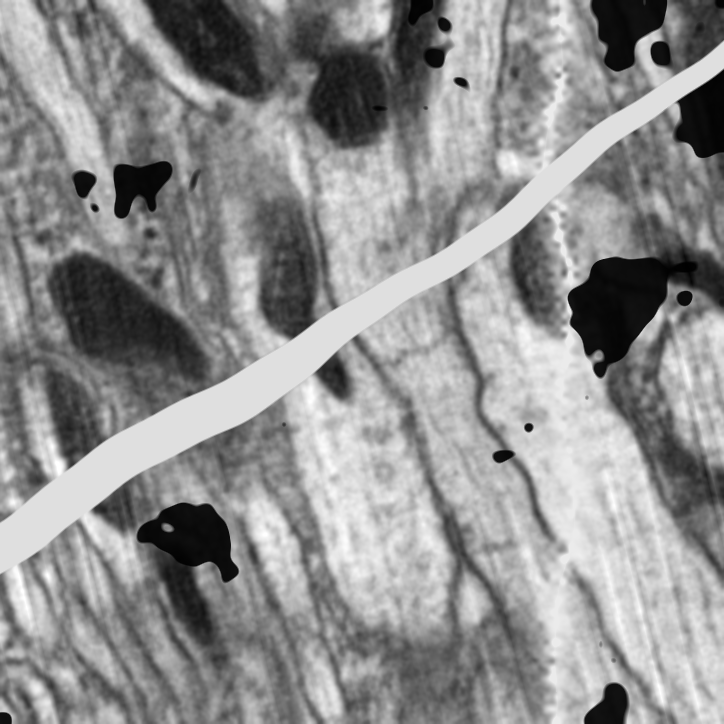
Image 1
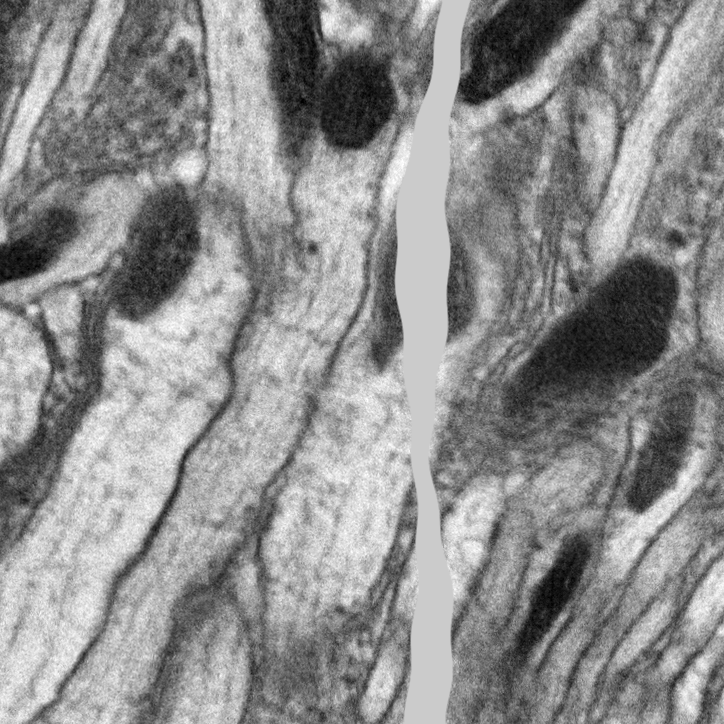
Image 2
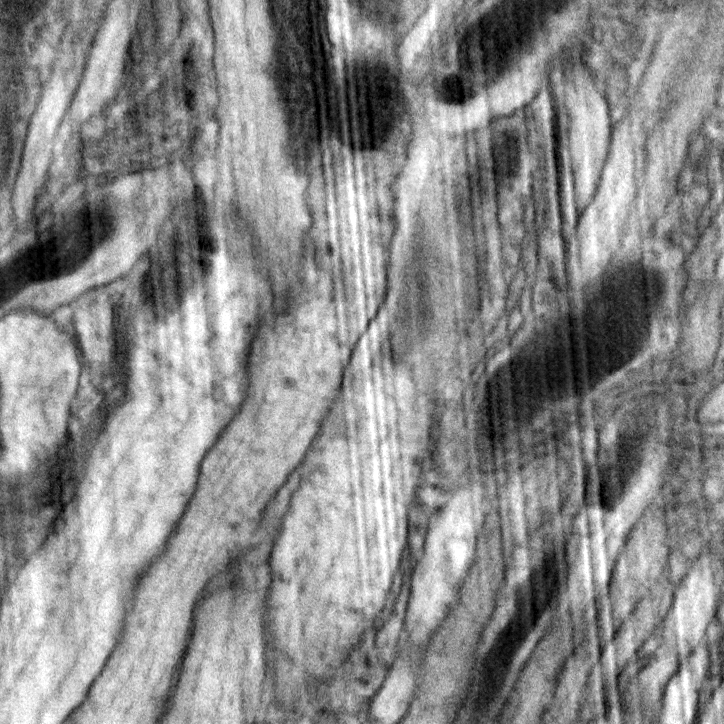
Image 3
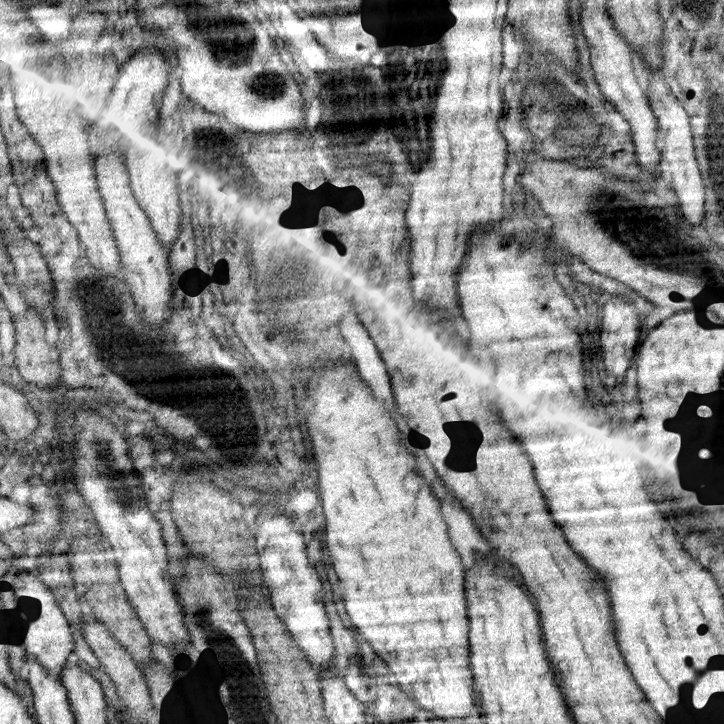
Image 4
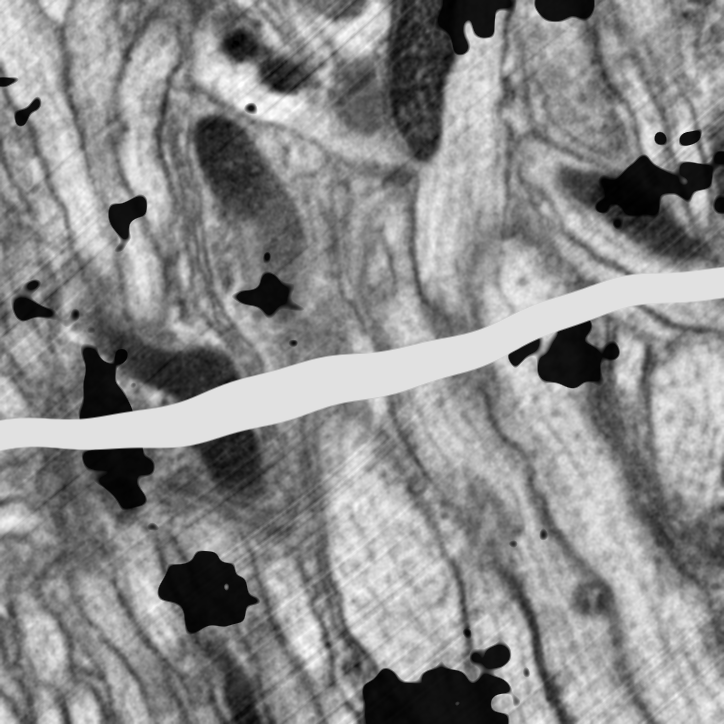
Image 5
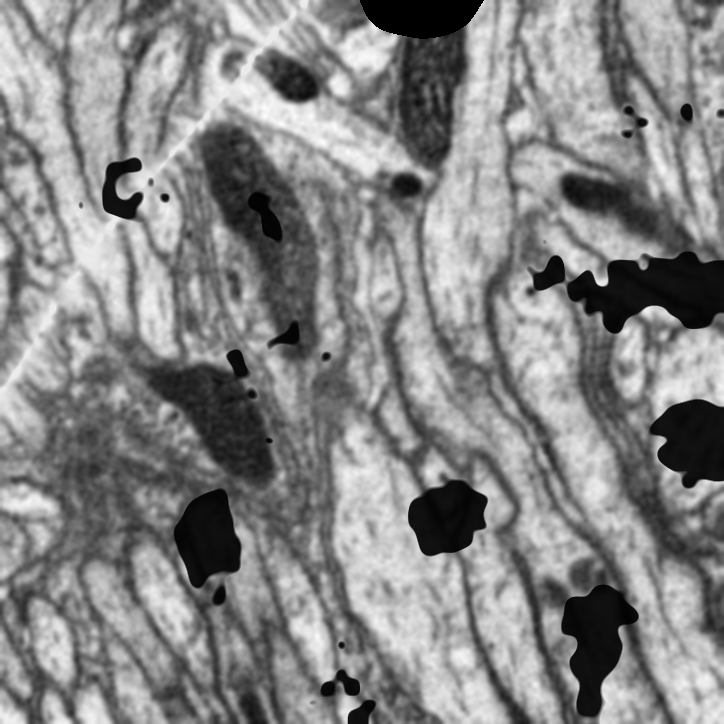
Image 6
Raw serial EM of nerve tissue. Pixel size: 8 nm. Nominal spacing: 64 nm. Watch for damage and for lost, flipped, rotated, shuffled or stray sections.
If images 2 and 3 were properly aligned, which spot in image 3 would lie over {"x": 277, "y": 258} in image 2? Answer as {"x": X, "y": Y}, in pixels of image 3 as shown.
{"x": 293, "y": 259}

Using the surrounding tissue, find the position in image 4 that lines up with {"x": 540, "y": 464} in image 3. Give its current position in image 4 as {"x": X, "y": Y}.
{"x": 191, "y": 469}

